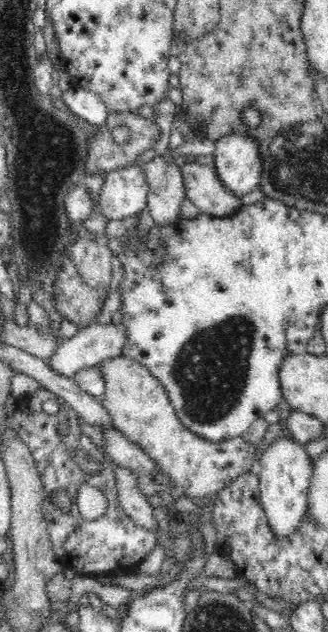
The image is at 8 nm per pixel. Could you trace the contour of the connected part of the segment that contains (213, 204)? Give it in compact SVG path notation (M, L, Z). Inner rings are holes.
M197 162L186 163L181 167L181 172L186 197L200 209L201 213L226 217L235 214L242 207L241 198L228 191L215 168Z

